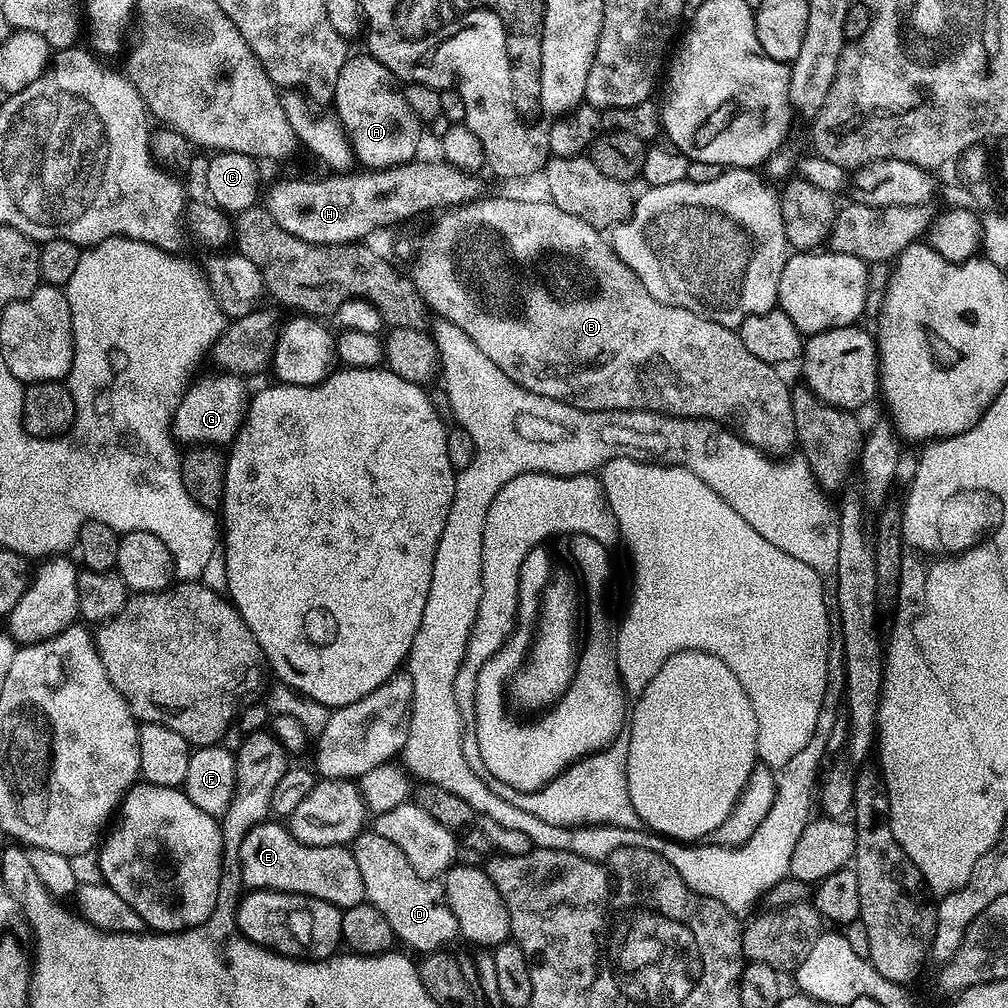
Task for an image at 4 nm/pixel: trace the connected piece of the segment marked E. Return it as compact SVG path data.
M265 822L255 824L246 834L240 847L242 878L248 890L271 890L273 892L297 892L303 896L313 896L325 900L343 910L355 904L365 903L366 897L362 886L362 873L358 871L358 862L354 862L351 847L331 844L330 846L310 846L292 836L287 827Z

